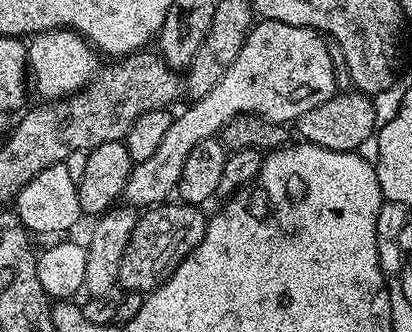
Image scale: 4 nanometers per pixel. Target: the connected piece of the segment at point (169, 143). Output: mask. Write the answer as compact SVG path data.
M257 20L249 29L248 38L242 43L242 51L238 51L238 59L234 59L234 63L226 67L226 75L222 75L222 79L218 79L218 83L214 83L214 87L210 87L206 95L195 98L189 109L182 110L180 114L177 112L173 116L166 136L162 139L162 143L158 143L158 147L154 147L154 155L150 155L150 159L133 164L130 179L126 179L123 200L128 200L125 202L137 211L167 202L171 198L168 196L177 192L177 185L190 151L194 150L200 141L215 138L235 117L251 115L262 117L269 123L280 123L276 121L295 123L302 115L306 115L306 111L314 111L314 107L335 97L338 92L336 65L332 62L333 50L330 45L328 50L327 44L329 45L329 42L315 29L298 27L290 23Z

